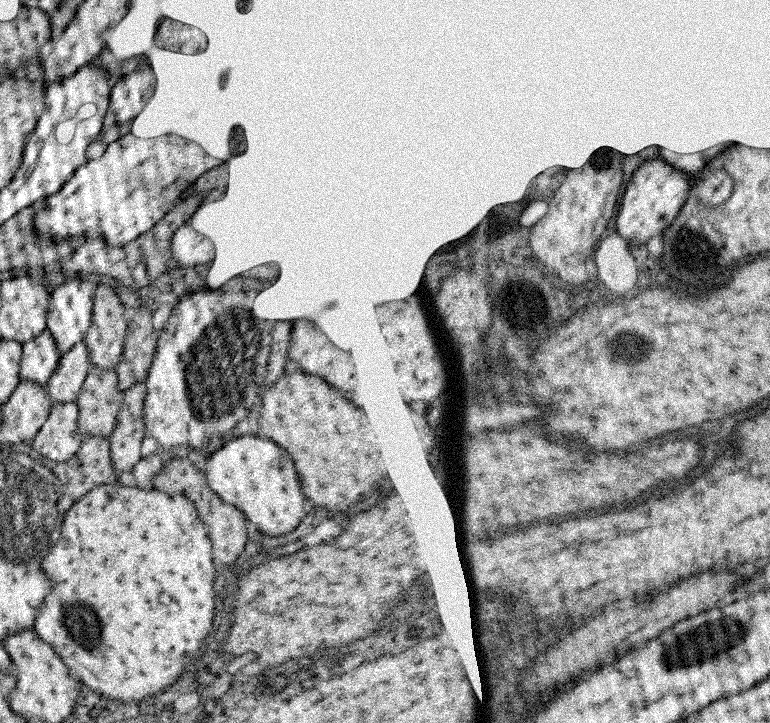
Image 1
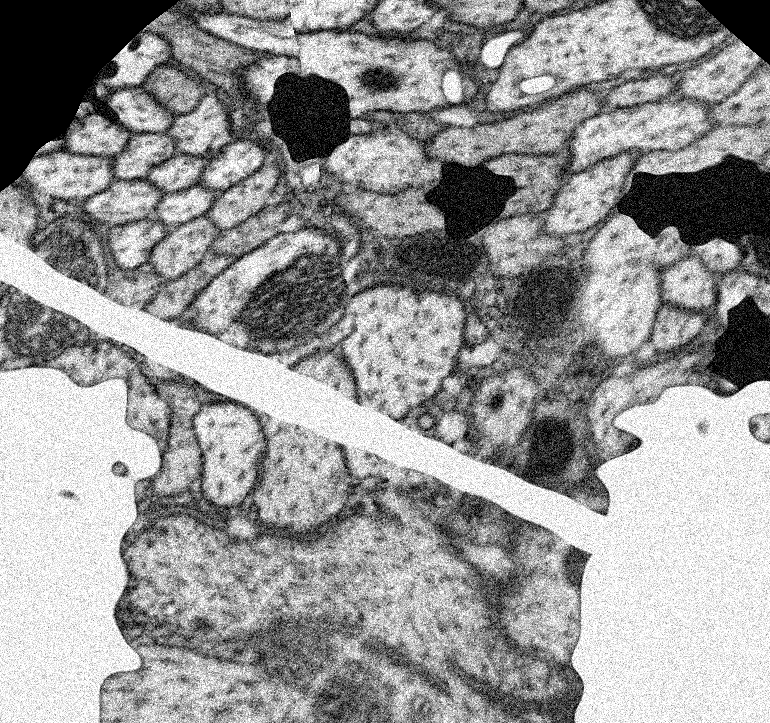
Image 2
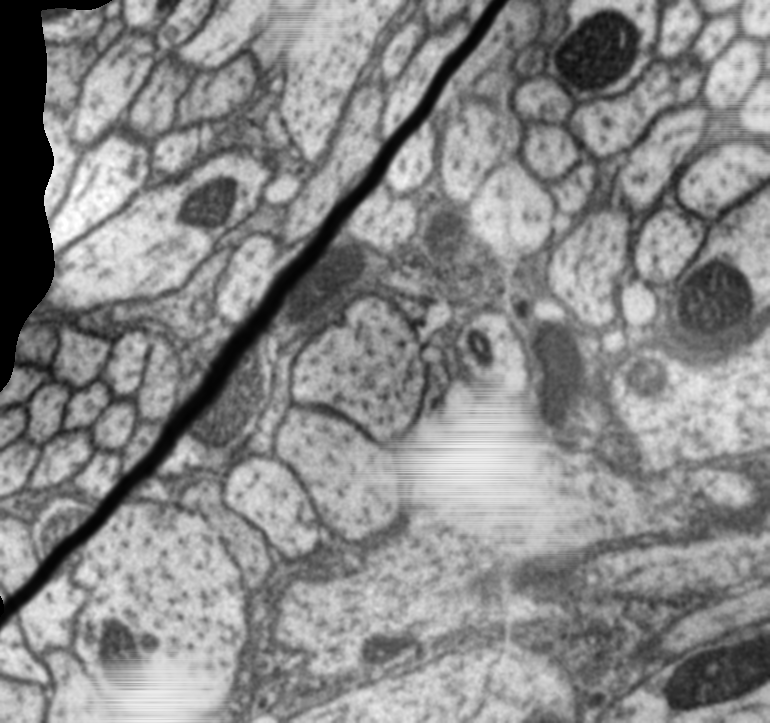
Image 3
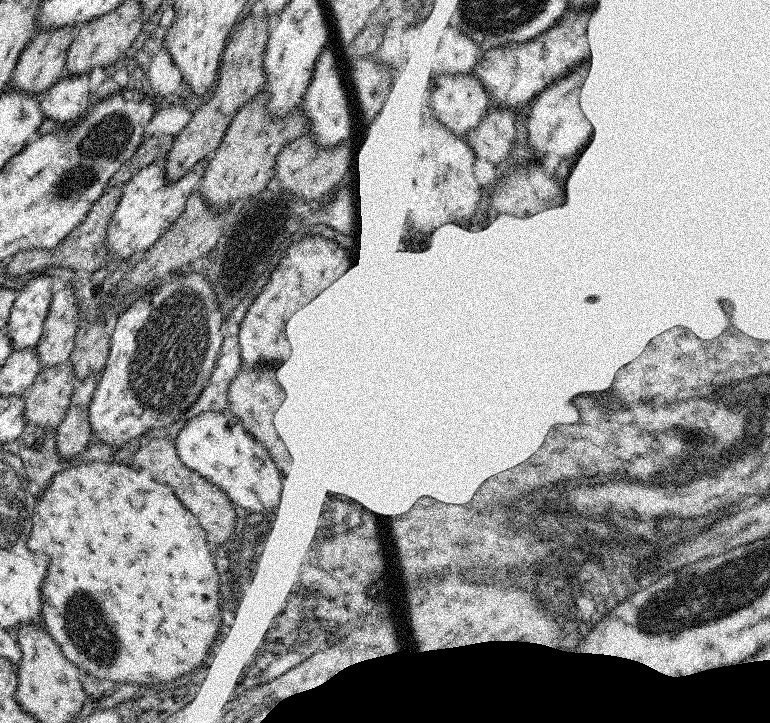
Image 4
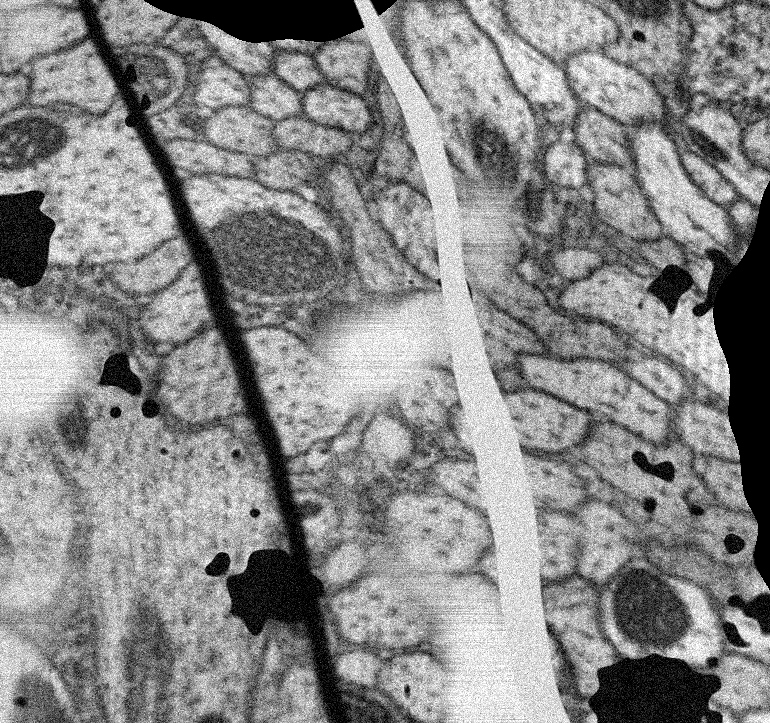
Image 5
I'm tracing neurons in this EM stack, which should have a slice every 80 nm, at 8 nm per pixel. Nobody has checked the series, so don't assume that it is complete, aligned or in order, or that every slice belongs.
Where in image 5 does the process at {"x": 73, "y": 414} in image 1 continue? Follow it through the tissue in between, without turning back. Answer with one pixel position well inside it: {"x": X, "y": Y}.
{"x": 219, "y": 87}

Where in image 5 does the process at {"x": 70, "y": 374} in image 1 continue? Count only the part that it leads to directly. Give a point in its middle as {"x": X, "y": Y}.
{"x": 273, "y": 97}

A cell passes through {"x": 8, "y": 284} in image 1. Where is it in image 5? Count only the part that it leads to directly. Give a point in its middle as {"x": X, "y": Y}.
{"x": 346, "y": 64}

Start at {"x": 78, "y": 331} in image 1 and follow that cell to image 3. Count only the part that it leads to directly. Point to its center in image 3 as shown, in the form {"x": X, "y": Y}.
{"x": 124, "y": 367}

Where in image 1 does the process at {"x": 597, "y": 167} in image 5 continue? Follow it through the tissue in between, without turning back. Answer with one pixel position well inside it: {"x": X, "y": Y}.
{"x": 188, "y": 33}

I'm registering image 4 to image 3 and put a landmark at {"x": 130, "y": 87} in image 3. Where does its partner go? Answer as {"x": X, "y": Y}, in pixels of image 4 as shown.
{"x": 27, "y": 29}

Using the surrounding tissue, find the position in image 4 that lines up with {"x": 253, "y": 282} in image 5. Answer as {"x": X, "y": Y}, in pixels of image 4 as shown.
{"x": 192, "y": 367}

